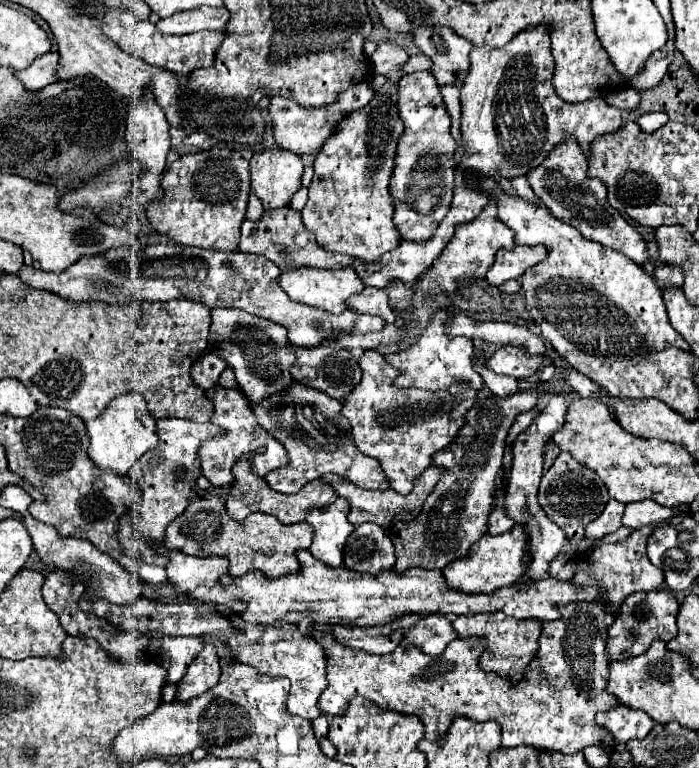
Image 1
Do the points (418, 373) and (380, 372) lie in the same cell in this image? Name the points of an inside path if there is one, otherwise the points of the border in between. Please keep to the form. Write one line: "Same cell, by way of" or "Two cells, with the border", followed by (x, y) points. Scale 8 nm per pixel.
Two cells, with the border (384, 352), (388, 365), (391, 365), (392, 369), (397, 371), (392, 385), (398, 386), (400, 389), (435, 391), (442, 388), (450, 388), (457, 384)

